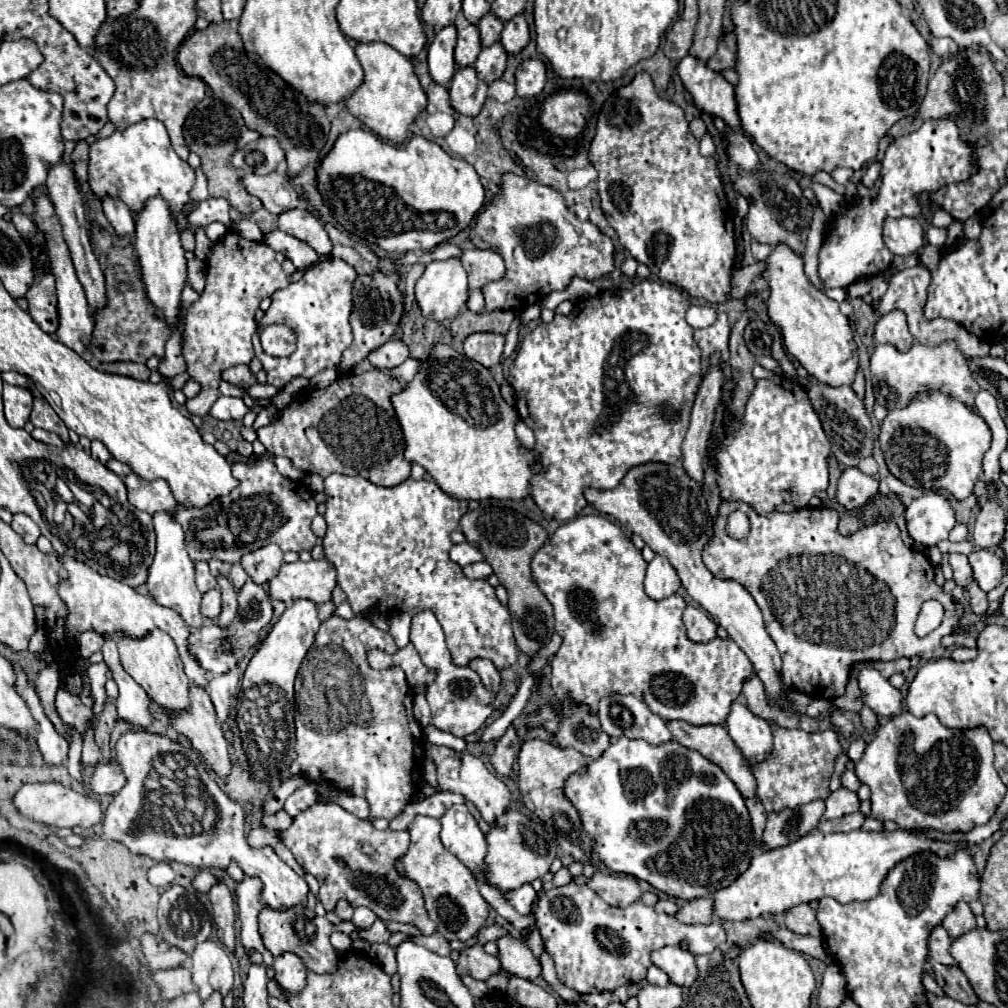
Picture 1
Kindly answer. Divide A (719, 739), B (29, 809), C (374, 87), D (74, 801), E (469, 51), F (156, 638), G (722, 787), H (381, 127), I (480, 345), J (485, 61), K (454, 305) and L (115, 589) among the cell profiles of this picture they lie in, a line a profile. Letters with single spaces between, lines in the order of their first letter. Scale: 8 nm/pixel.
A
B D
C H
E
F
G
I
J
K
L

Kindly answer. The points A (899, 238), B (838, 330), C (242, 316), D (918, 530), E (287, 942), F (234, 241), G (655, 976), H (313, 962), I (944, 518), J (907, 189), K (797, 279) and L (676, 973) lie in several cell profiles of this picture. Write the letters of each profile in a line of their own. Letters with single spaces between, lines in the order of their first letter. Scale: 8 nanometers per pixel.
A
B K
C F
D I
E H
G
J
L

